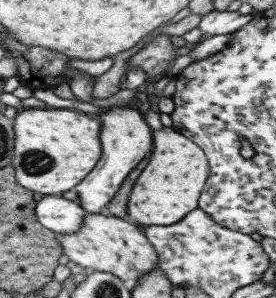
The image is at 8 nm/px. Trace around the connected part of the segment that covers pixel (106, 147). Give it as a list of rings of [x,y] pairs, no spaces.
[[[112,106],[106,110],[102,109],[95,116],[103,126],[103,130],[99,132],[101,158],[94,165],[95,168],[79,181],[73,187],[73,190],[77,193],[77,203],[83,211],[89,214],[109,215],[109,211],[107,211],[109,200],[119,190],[119,186],[125,180],[125,176],[151,150],[152,131],[147,127],[144,118],[140,114],[127,106]]]

